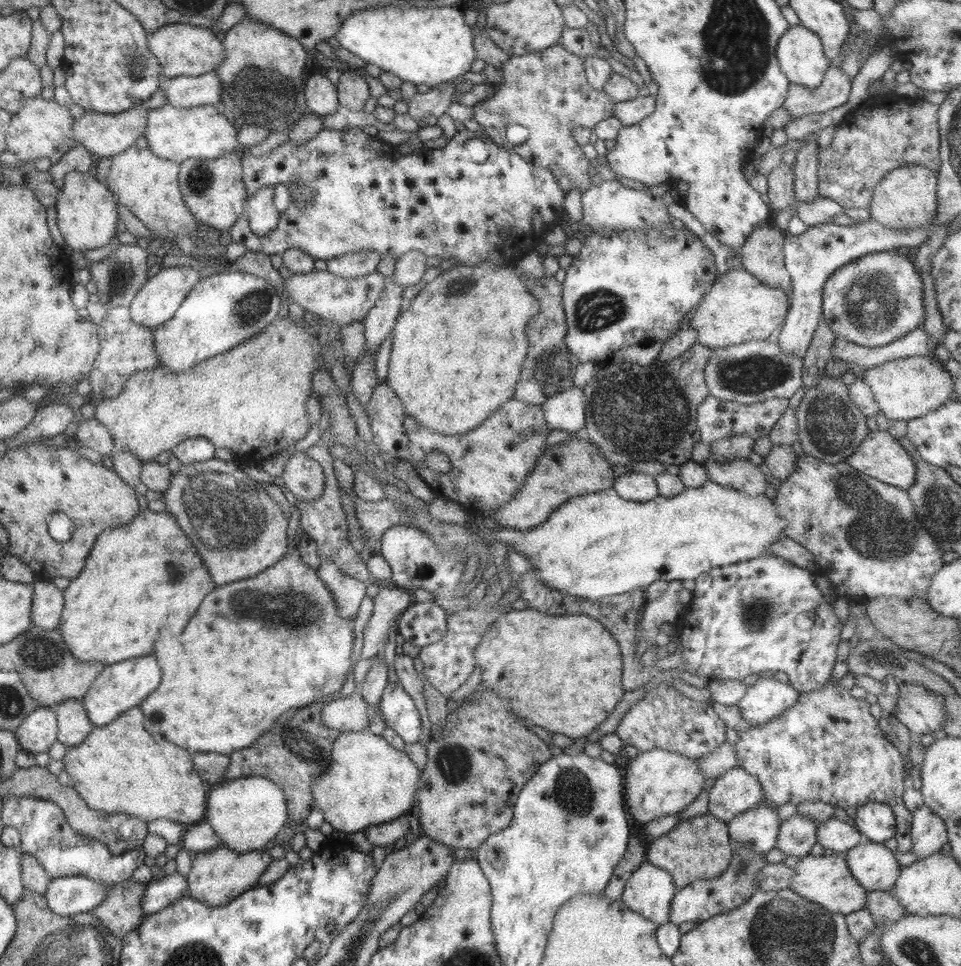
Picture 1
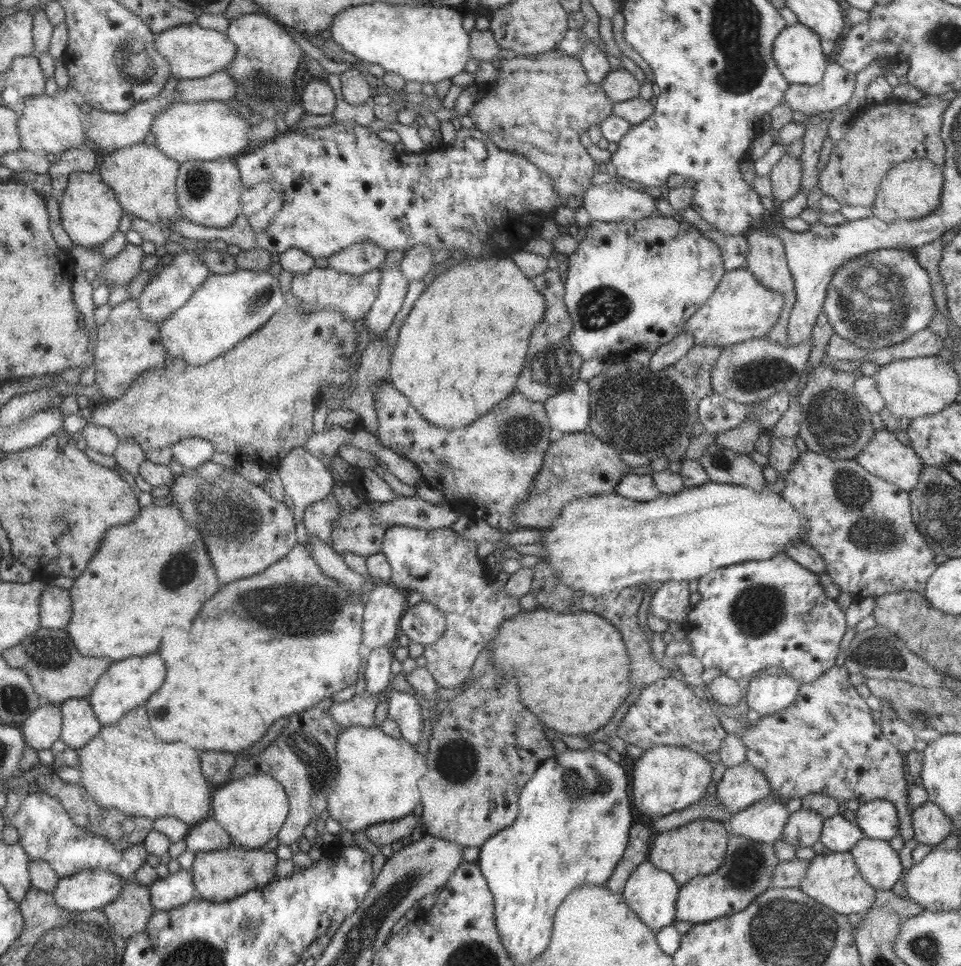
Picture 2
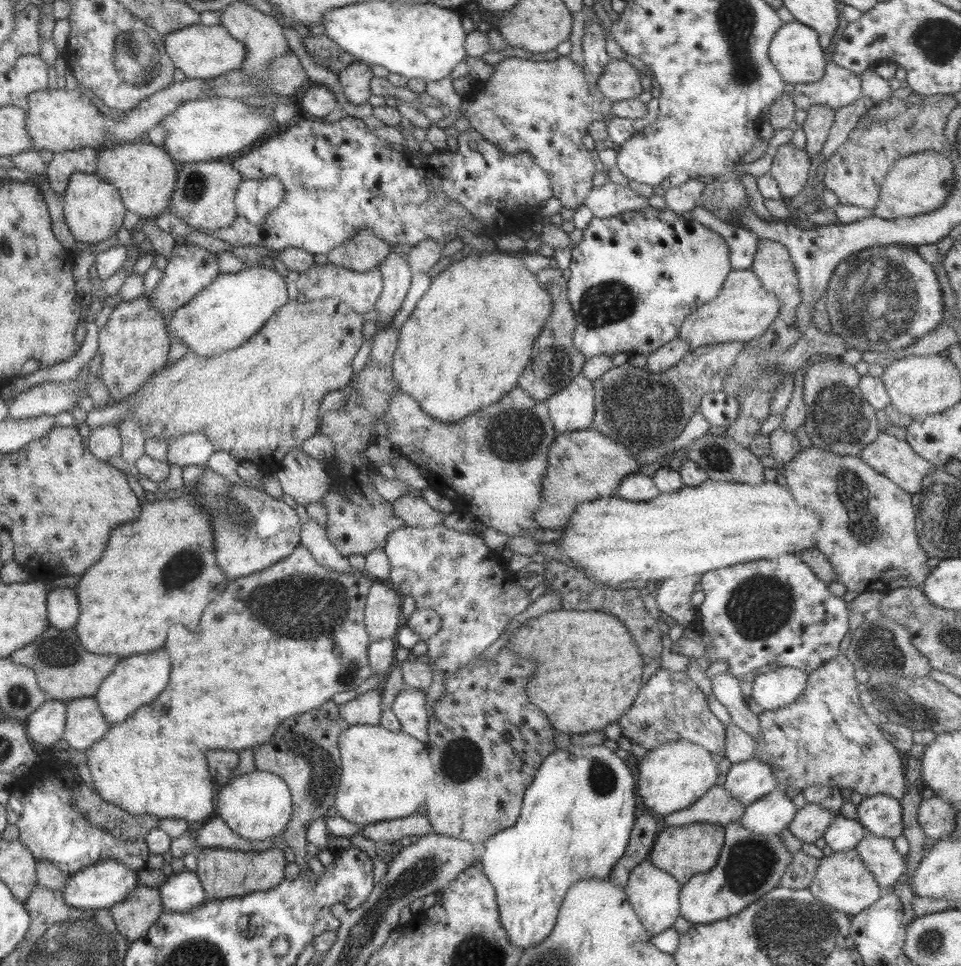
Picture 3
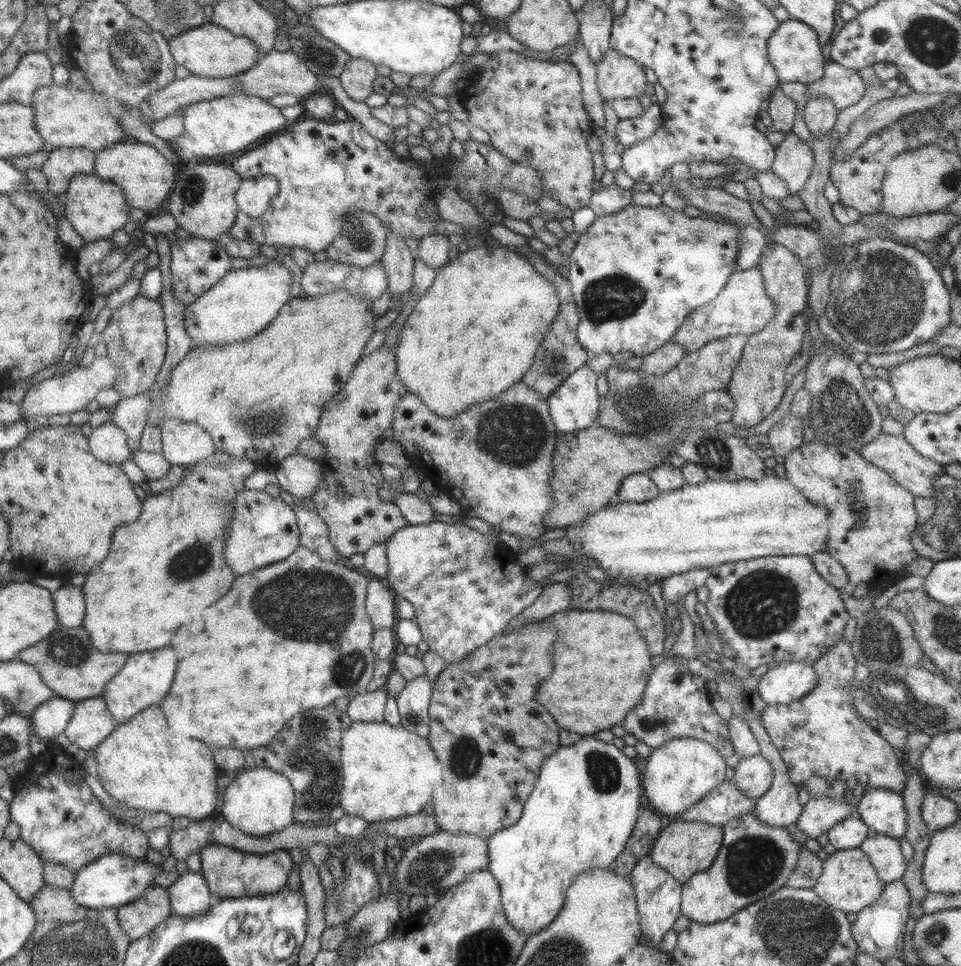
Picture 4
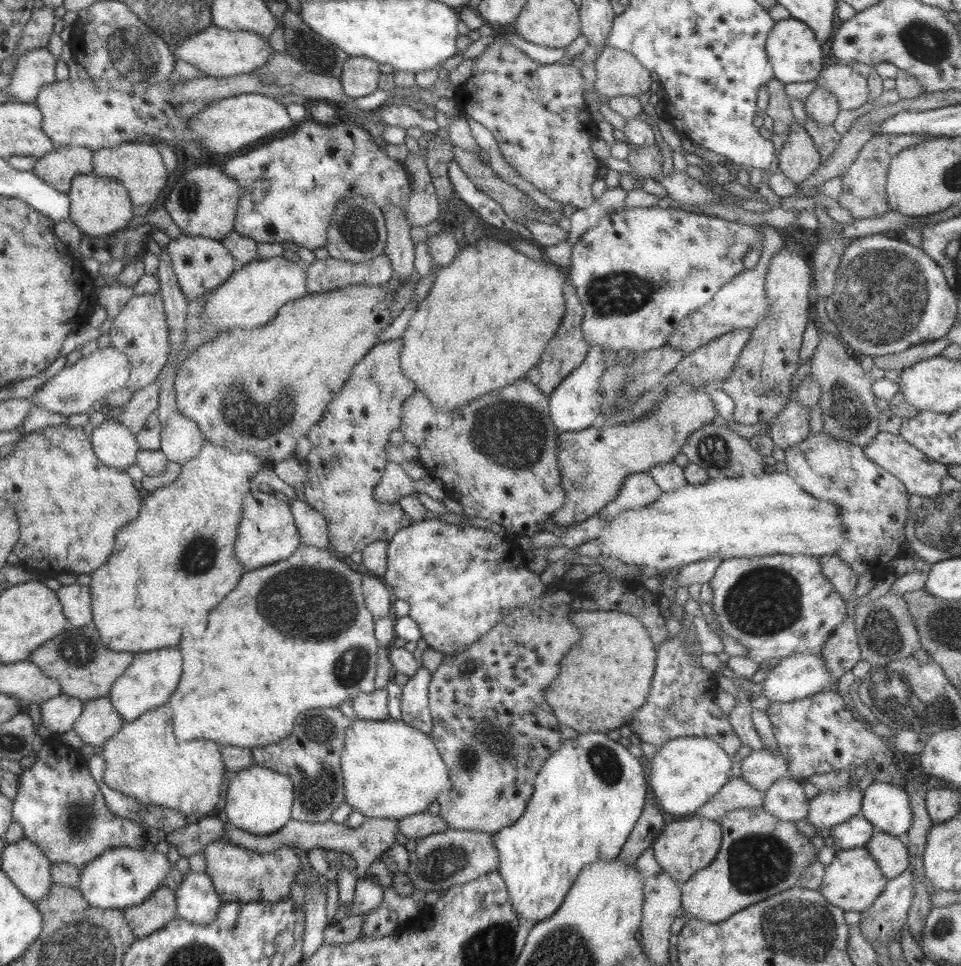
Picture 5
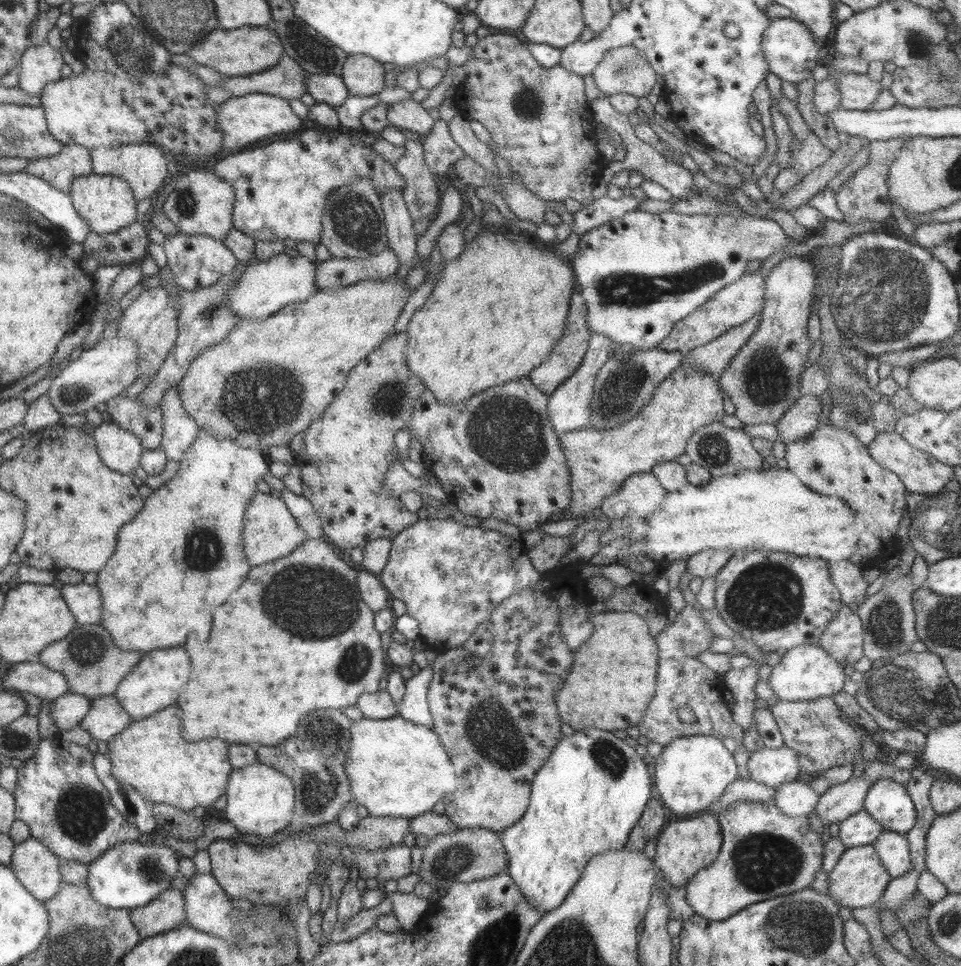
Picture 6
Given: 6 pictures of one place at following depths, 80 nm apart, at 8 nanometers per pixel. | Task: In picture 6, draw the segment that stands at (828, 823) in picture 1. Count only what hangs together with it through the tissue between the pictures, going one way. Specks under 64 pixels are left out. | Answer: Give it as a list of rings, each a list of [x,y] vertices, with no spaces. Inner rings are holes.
[[[864,809],[840,822],[838,838],[845,848],[868,846],[885,830]]]

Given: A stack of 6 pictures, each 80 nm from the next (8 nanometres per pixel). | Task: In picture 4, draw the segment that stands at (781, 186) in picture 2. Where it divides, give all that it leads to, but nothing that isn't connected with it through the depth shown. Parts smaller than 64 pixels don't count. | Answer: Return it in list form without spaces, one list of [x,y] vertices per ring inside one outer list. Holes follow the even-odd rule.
[[[789,135],[776,147],[770,171],[786,185],[790,195],[798,195],[814,170],[814,152],[795,135]]]

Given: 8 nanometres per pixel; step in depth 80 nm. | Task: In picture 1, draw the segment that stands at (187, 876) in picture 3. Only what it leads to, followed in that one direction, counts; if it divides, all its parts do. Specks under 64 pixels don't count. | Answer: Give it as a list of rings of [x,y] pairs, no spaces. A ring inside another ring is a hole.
[[[179,872],[171,875],[163,874],[145,887],[145,894],[140,907],[145,915],[154,914],[171,906],[176,900],[188,897],[186,894],[187,877]]]

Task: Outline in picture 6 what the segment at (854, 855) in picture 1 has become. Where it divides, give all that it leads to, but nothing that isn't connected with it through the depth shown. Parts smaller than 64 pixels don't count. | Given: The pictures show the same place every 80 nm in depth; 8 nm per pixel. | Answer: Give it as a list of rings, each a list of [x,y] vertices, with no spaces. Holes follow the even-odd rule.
[[[884,831],[871,844],[892,879],[902,876],[911,865],[911,852],[905,834]]]

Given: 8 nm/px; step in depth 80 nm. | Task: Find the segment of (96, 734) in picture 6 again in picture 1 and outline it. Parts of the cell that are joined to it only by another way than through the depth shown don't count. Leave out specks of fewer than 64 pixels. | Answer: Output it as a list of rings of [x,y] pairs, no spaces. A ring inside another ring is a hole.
[[[68,699],[54,706],[58,713],[59,740],[66,747],[78,746],[96,728],[80,699]]]

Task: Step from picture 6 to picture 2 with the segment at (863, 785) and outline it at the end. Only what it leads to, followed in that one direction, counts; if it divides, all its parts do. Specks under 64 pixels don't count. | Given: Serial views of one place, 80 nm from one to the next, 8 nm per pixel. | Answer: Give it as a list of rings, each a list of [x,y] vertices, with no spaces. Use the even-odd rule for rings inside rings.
[[[812,810],[790,813],[783,828],[783,840],[796,849],[812,847],[819,840],[825,817]]]

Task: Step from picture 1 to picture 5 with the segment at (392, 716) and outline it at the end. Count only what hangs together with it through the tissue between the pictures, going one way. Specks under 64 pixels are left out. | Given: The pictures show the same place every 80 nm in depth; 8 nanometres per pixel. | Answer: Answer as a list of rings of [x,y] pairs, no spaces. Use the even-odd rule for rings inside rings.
[[[421,666],[414,676],[402,688],[400,720],[419,729],[420,732],[431,734],[432,719],[428,710],[428,684],[432,673]]]

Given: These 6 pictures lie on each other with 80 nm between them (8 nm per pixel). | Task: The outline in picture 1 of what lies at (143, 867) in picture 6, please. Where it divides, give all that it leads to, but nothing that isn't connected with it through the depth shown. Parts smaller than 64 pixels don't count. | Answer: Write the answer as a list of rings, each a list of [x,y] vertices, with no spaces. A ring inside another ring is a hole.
[[[85,876],[52,879],[44,892],[48,908],[60,916],[80,915],[100,906],[111,892],[110,885]]]

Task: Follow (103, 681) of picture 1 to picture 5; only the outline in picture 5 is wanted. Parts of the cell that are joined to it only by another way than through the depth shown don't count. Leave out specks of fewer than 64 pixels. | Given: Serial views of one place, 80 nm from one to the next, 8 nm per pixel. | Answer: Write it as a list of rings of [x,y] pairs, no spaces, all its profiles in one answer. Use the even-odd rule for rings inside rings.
[[[178,648],[136,653],[135,662],[116,680],[108,698],[118,709],[120,716],[126,722],[130,722],[156,707],[166,705],[170,694],[176,690],[176,684],[180,682],[180,676],[182,676],[182,654]]]

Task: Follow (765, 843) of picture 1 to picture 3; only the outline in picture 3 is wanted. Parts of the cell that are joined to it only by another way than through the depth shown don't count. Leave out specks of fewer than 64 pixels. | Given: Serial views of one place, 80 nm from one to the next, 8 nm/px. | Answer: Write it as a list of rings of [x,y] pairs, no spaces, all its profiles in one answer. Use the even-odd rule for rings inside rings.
[[[778,784],[767,796],[749,804],[739,821],[754,834],[768,836],[784,830],[792,822],[796,811],[792,796],[786,794],[783,786]]]

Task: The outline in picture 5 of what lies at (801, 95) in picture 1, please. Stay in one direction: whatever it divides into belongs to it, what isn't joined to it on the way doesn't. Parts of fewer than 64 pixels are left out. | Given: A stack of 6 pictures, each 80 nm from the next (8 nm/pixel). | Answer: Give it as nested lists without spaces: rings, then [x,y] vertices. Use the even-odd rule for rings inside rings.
[[[840,63],[825,65],[816,79],[817,86],[829,90],[837,99],[840,110],[854,110],[866,104],[869,90],[864,78],[852,67]]]

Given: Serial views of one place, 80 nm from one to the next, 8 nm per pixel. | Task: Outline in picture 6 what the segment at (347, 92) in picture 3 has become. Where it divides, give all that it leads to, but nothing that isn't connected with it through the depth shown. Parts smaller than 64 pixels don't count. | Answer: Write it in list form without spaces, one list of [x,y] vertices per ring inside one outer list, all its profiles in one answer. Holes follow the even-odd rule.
[[[348,55],[341,77],[351,96],[372,96],[384,88],[384,66],[371,56]]]

